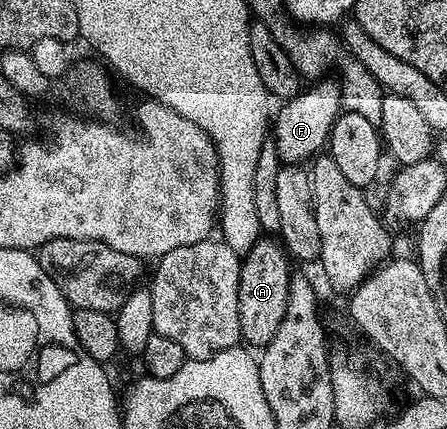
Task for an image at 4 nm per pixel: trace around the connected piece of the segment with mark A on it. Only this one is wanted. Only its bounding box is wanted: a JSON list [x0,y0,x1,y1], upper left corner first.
[238,235,292,347]

